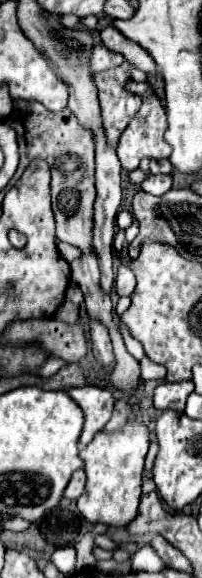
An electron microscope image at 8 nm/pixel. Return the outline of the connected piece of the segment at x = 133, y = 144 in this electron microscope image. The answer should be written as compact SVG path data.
M127 82L127 92L133 92L141 98L141 108L139 112L133 116L133 120L127 124L127 128L123 130L121 138L119 138L119 144L117 144L117 156L119 156L119 162L121 162L121 168L123 170L137 170L139 168L139 162L143 158L149 158L149 160L163 160L163 158L169 158L171 154L171 148L167 148L167 142L163 142L163 134L165 134L165 128L167 128L167 122L165 122L165 110L155 94L155 88L149 84L149 82Z

